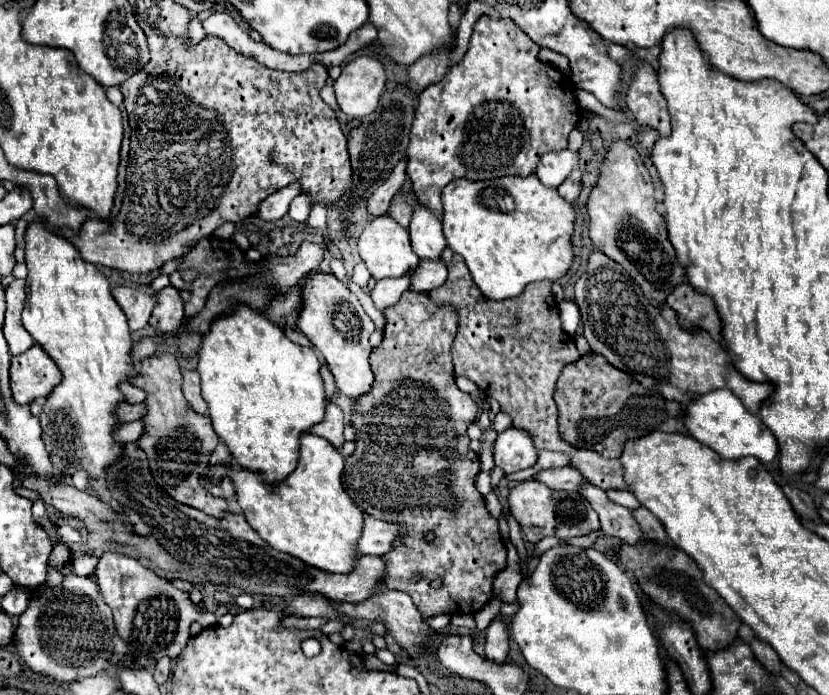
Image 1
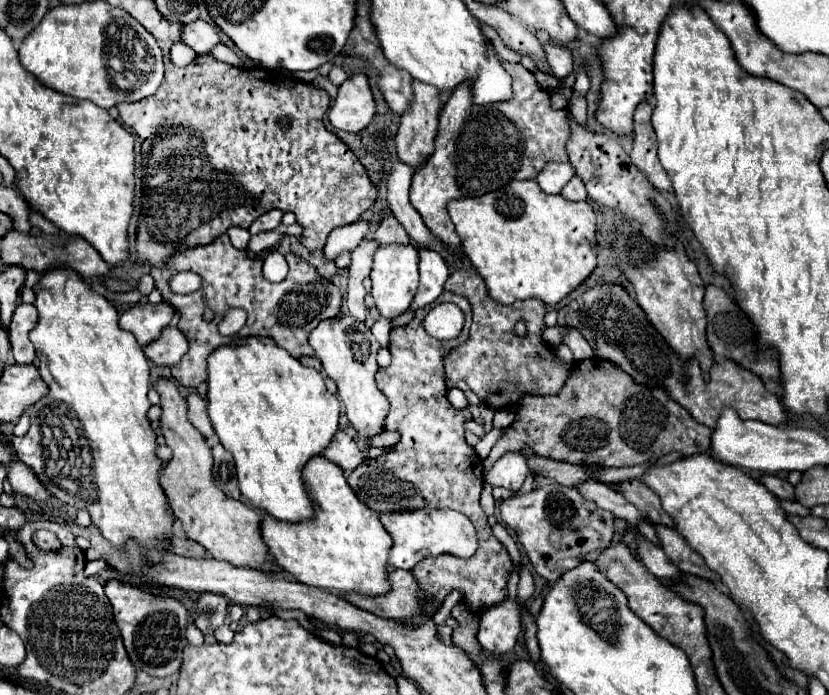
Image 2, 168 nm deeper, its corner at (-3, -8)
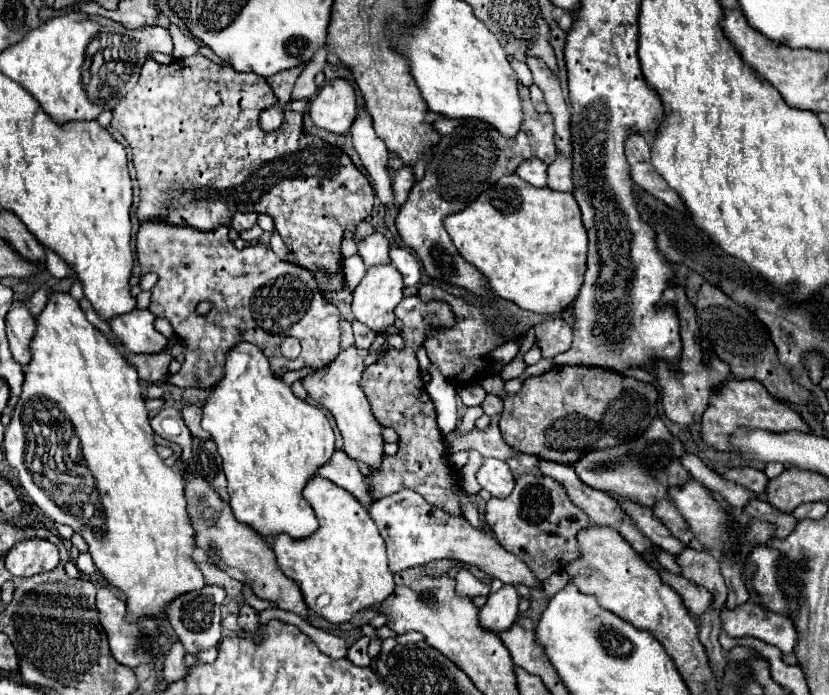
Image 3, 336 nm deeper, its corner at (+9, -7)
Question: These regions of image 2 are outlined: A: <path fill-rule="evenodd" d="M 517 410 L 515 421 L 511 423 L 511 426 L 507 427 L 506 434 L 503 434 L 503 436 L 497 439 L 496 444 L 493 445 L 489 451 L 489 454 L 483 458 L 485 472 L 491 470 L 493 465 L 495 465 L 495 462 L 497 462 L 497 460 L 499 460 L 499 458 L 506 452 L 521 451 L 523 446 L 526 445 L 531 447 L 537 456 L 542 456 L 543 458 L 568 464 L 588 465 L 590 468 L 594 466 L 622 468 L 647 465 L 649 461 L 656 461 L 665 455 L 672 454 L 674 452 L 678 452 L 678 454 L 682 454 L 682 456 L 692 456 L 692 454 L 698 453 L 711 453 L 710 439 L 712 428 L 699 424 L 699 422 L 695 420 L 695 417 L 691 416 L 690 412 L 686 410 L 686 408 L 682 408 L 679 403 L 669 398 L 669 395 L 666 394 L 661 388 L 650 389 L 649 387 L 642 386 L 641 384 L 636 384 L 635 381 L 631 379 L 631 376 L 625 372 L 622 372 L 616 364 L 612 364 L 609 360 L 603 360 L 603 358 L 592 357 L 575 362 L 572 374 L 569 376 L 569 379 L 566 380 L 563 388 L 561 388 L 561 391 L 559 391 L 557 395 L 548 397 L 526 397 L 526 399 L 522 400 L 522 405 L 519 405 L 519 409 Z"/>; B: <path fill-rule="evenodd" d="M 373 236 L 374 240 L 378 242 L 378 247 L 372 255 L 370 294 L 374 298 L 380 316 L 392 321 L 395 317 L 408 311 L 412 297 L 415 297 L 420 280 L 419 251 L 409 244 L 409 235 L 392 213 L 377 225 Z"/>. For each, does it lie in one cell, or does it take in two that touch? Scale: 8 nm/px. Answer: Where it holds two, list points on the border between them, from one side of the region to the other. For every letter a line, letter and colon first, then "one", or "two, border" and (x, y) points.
A: one
B: two, border (408, 243), (389, 242), (378, 245)

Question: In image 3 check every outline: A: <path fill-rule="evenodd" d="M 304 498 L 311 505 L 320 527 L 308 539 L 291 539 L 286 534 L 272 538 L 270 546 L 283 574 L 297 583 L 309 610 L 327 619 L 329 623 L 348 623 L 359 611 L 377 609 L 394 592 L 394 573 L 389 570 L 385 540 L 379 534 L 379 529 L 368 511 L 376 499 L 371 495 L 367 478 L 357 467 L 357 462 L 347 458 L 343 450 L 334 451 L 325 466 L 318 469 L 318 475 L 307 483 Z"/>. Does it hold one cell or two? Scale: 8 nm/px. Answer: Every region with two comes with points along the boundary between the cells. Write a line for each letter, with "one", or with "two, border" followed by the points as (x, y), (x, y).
A: two, border (318, 474), (346, 490), (367, 508)

